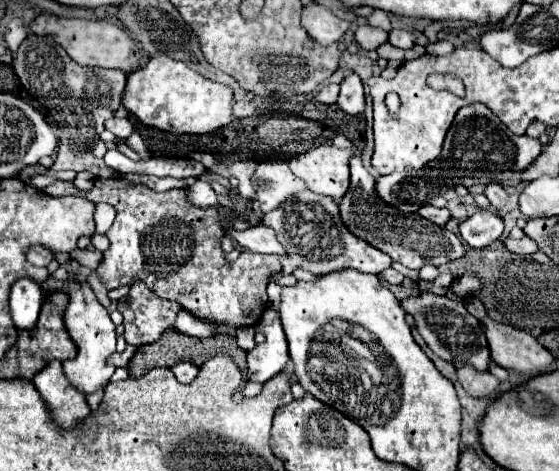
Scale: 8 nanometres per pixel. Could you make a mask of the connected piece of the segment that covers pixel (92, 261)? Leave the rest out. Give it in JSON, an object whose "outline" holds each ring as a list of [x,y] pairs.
{"outline":[[[77,249],[75,253],[71,253],[71,257],[75,259],[75,261],[79,261],[81,265],[85,265],[85,267],[89,267],[89,269],[97,269],[99,267],[99,263],[101,263],[101,259],[103,259],[103,253],[101,251],[87,251],[87,249]]]}

